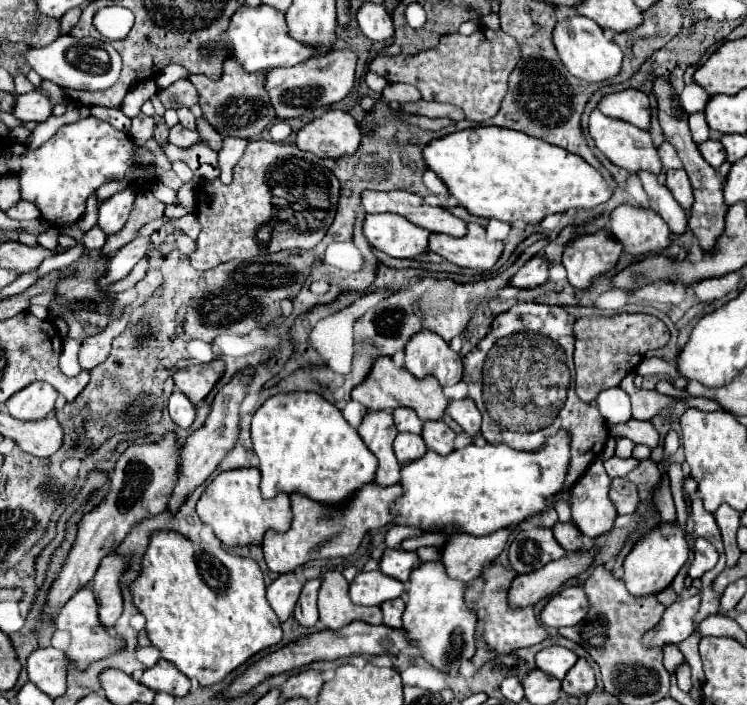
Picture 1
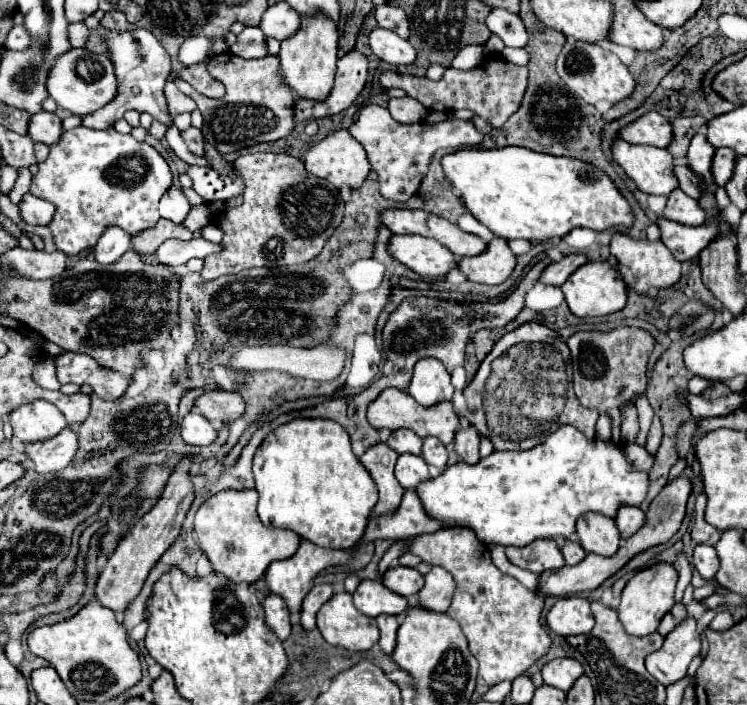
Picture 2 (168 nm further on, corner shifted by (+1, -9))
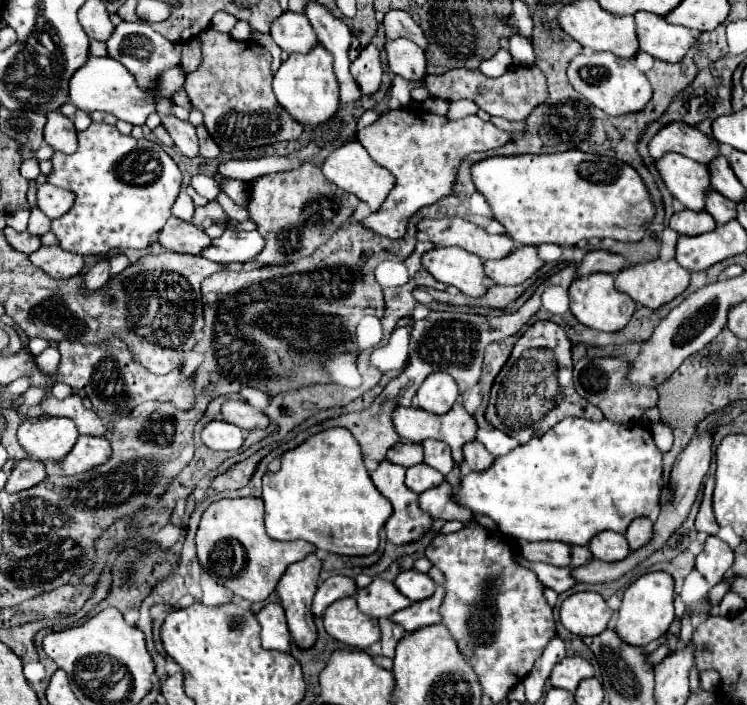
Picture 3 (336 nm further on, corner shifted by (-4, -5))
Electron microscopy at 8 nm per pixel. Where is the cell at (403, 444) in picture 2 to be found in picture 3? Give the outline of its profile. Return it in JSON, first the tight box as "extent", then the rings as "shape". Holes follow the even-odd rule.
{"extent":[388,444,422,466],"shape":[[[396,444],[392,446],[392,450],[388,450],[388,462],[392,464],[400,464],[400,466],[414,466],[414,464],[420,464],[422,462],[422,446],[420,444]]]}

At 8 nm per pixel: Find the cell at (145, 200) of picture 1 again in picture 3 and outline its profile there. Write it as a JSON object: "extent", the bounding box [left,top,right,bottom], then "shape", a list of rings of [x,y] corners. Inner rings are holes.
{"extent":[158,216,212,256],"shape":[[[174,216],[168,218],[166,226],[158,234],[158,242],[170,252],[194,256],[198,256],[204,248],[208,248],[208,244],[212,244],[212,240],[206,236],[202,228],[196,228],[194,224]]]}

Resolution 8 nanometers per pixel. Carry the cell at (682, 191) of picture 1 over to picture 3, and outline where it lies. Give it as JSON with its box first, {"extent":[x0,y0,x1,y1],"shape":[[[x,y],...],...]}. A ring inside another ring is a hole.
{"extent":[670,210,716,236],"shape":[[[682,210],[670,218],[670,228],[682,236],[698,236],[716,228],[714,218],[708,212]]]}

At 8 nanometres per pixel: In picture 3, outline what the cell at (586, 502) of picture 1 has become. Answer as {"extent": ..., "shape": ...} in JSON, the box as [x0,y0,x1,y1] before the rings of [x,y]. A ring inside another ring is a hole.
{"extent":[590,532,630,562],"shape":[[[600,532],[592,538],[590,550],[598,560],[618,562],[630,554],[630,546],[622,534],[616,532]]]}

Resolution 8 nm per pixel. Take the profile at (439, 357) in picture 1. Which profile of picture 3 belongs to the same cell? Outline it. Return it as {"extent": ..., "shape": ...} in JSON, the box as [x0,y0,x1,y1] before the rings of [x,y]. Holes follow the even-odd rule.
{"extent":[416,372,458,414],"shape":[[[446,372],[430,374],[416,394],[418,408],[432,414],[446,414],[458,400],[458,396],[458,386]]]}

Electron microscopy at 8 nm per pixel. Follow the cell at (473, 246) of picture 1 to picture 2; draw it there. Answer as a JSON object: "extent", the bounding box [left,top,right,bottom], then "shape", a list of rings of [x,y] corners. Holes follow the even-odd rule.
{"extent":[457,238,515,284],"shape":[[[493,238],[483,254],[461,258],[457,270],[461,270],[467,280],[481,284],[501,284],[515,268],[515,254],[509,250],[507,240]]]}

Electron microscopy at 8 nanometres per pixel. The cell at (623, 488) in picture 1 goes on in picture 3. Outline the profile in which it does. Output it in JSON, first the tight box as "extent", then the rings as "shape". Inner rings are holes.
{"extent":[624,518,654,552],"shape":[[[636,518],[630,524],[630,528],[626,530],[624,536],[626,536],[632,552],[640,550],[640,546],[646,546],[652,540],[652,528],[654,528],[654,524],[648,518]]]}

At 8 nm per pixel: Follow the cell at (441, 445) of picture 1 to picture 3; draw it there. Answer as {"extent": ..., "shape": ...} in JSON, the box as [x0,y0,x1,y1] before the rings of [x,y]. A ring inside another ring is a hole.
{"extent":[422,440,454,476],"shape":[[[426,440],[422,442],[422,448],[424,448],[424,464],[436,468],[444,476],[454,468],[454,460],[450,456],[448,444],[438,440]]]}

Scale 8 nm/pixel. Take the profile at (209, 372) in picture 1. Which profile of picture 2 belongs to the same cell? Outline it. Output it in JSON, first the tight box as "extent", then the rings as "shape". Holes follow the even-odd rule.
{"extent":[195,390,245,422],"shape":[[[207,390],[195,400],[195,412],[203,414],[211,422],[225,422],[243,414],[245,402],[239,392],[227,390]]]}

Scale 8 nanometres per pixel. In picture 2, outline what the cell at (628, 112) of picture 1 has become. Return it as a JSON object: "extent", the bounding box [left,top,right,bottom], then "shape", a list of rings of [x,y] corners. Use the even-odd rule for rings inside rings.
{"extent":[619,110,671,148],"shape":[[[649,110],[637,120],[623,126],[619,130],[619,136],[631,144],[649,144],[649,146],[665,148],[671,142],[671,124],[659,112]]]}

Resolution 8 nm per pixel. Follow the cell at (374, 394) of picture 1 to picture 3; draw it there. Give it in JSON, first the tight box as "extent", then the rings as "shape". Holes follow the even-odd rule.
{"extent":[392,404,478,466],"shape":[[[454,404],[452,410],[446,412],[446,414],[442,414],[442,416],[438,416],[438,414],[428,414],[428,412],[420,410],[420,408],[404,408],[404,406],[400,406],[400,408],[396,408],[392,420],[394,420],[394,426],[396,426],[396,430],[398,430],[398,434],[400,434],[402,440],[424,442],[424,440],[428,440],[428,438],[434,438],[434,440],[446,442],[446,444],[450,446],[452,458],[454,458],[454,462],[456,462],[458,466],[462,466],[462,462],[464,462],[464,458],[462,458],[462,446],[464,446],[466,442],[476,440],[476,430],[478,430],[476,420],[464,410],[462,404]]]}

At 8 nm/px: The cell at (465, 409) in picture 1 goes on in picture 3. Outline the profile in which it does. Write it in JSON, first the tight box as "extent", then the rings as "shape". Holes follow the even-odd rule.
{"extent":[464,442,494,472],"shape":[[[468,442],[464,446],[464,466],[468,472],[484,472],[494,464],[494,456],[478,442]]]}

